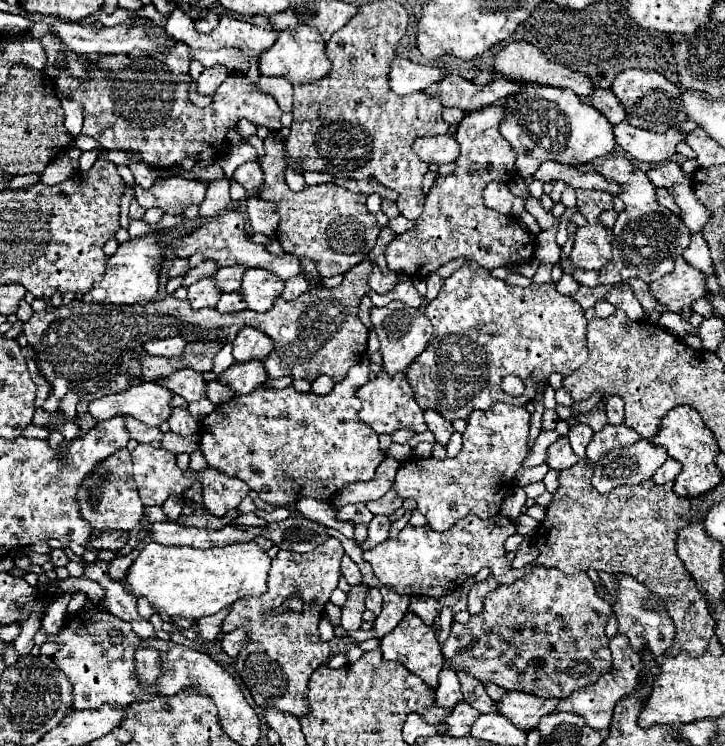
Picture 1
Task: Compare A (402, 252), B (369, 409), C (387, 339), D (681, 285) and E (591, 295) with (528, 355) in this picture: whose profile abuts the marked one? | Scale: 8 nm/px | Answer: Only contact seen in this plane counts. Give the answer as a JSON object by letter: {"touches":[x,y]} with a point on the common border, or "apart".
{"A":{"touches":[478,263]},"B":{"touches":[414,393]},"C":{"touches":[426,345]},"D":"apart","E":{"touches":[577,302]}}

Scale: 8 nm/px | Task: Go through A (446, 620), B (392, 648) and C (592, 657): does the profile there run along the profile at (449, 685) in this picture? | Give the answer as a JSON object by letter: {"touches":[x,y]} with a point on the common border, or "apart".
{"A":"apart","B":{"touches":[437,678]},"C":{"touches":[451,668]}}

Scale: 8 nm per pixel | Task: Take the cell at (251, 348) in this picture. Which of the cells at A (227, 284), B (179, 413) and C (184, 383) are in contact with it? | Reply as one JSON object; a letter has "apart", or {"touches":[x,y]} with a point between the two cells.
{"A":"apart","B":"apart","C":"apart"}

